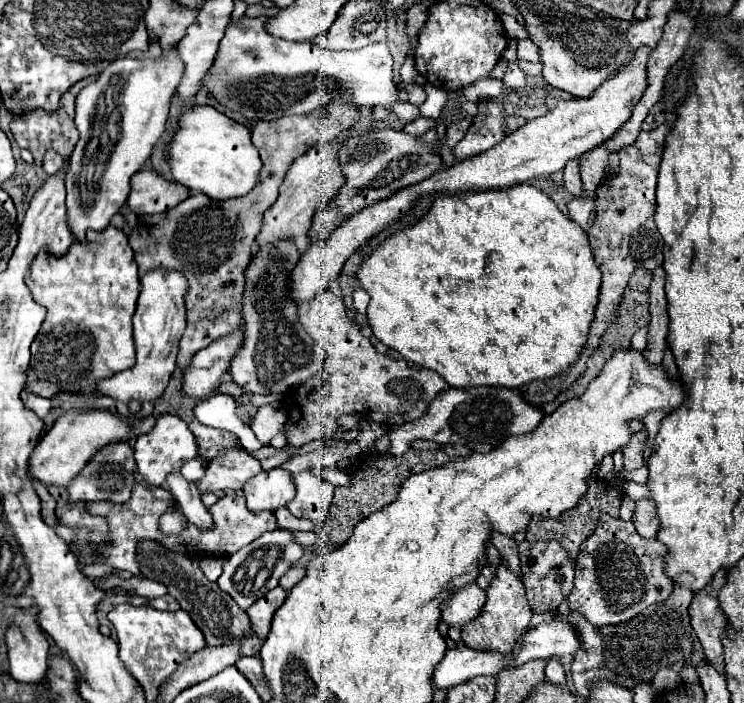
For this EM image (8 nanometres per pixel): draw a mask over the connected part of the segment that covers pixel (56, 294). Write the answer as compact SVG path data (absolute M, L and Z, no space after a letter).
M108 225L104 231L88 231L86 241L74 241L64 255L50 255L46 249L38 251L26 285L32 297L48 309L48 315L32 343L32 363L38 379L56 383L64 393L92 393L96 381L112 377L134 365L134 337L132 315L140 295L138 265L134 261L132 247L122 229Z

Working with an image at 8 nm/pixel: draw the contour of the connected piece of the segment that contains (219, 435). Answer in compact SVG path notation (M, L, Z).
M192 421L190 431L194 433L196 443L198 443L198 451L206 461L214 459L214 455L218 455L218 451L224 451L226 447L236 445L236 435L234 433L214 429L214 427L206 427L200 421Z

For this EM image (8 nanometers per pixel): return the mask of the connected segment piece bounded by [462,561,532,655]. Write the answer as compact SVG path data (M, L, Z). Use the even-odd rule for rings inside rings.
M502 561L494 573L494 583L490 583L490 587L486 589L486 603L480 615L462 627L462 641L472 649L496 649L510 655L512 647L516 645L516 639L528 631L530 617L532 609L524 597L524 583Z

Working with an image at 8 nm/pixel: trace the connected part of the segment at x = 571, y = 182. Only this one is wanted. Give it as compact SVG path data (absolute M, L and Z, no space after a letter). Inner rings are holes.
M570 161L564 169L564 181L566 181L566 187L570 189L570 193L574 197L578 197L582 193L582 183L580 183L580 175L578 175L578 163L576 161Z

